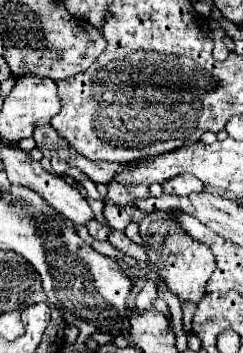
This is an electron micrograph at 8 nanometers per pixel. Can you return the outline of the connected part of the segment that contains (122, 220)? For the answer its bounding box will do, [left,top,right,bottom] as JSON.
[103,204,133,230]

